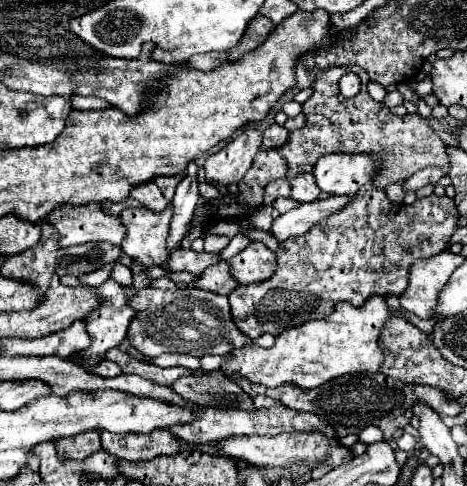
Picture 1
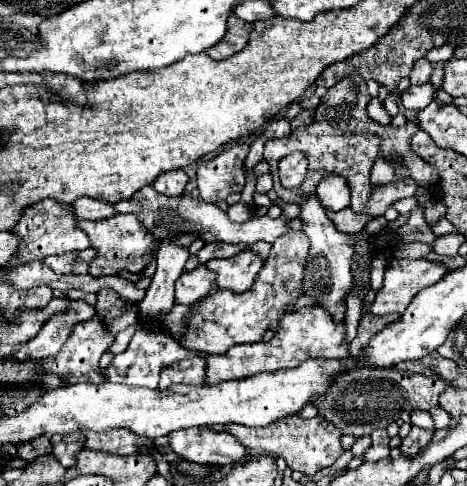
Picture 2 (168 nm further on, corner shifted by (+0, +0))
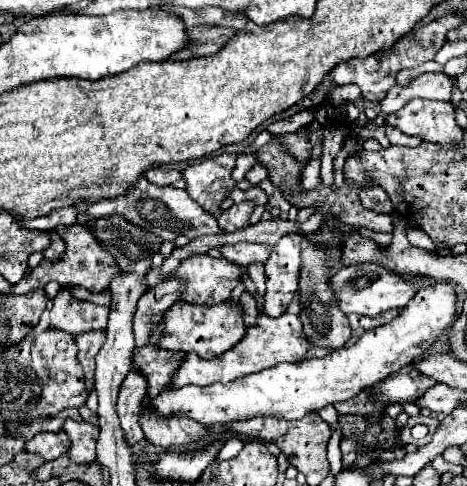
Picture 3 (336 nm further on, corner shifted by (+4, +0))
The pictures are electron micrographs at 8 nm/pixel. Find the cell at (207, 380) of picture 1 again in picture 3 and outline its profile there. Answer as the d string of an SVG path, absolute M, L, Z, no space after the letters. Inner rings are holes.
M146 345L142 349L134 351L134 365L146 373L148 379L148 395L156 397L162 389L170 387L176 369L182 365L186 353L174 353L166 349L154 349L152 345Z

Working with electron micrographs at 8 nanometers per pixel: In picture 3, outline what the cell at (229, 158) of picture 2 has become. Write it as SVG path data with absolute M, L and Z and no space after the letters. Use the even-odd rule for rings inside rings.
M222 153L188 165L184 169L184 181L190 197L206 211L220 207L230 191L236 189L236 181L232 179L234 163L234 153Z

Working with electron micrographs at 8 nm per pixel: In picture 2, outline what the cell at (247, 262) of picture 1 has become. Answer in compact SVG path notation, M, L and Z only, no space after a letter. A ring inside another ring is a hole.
M250 249L230 257L230 259L214 259L208 261L206 267L216 273L218 289L230 289L234 293L242 293L250 289L258 271L262 269L262 259Z

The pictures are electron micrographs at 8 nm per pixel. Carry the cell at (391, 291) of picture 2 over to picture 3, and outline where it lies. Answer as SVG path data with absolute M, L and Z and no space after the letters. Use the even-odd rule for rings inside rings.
M358 263L350 267L342 267L334 273L334 293L338 295L338 305L344 313L360 313L368 317L376 317L388 309L402 309L414 295L416 295L416 285L410 281L402 279L396 271L390 271L382 265L374 263Z

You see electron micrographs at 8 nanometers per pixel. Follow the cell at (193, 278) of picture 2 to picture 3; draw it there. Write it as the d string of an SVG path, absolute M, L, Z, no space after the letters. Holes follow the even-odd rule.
M166 279L162 283L158 283L156 287L148 289L140 301L138 301L138 309L134 315L134 335L136 335L136 347L144 347L146 345L146 321L150 319L150 309L154 309L154 313L158 313L158 317L164 317L164 313L172 307L174 301L180 299L182 291L186 289L186 281L182 279Z

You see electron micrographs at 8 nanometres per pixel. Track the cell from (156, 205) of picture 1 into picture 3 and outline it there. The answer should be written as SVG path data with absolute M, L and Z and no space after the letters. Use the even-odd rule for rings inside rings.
M142 177L134 187L128 189L126 195L118 197L114 203L116 203L114 213L122 215L132 225L138 225L148 233L154 233L164 241L174 241L178 235L186 235L190 241L204 235L224 235L216 217L212 213L206 213L194 199L190 199L186 189L150 185L146 177Z

